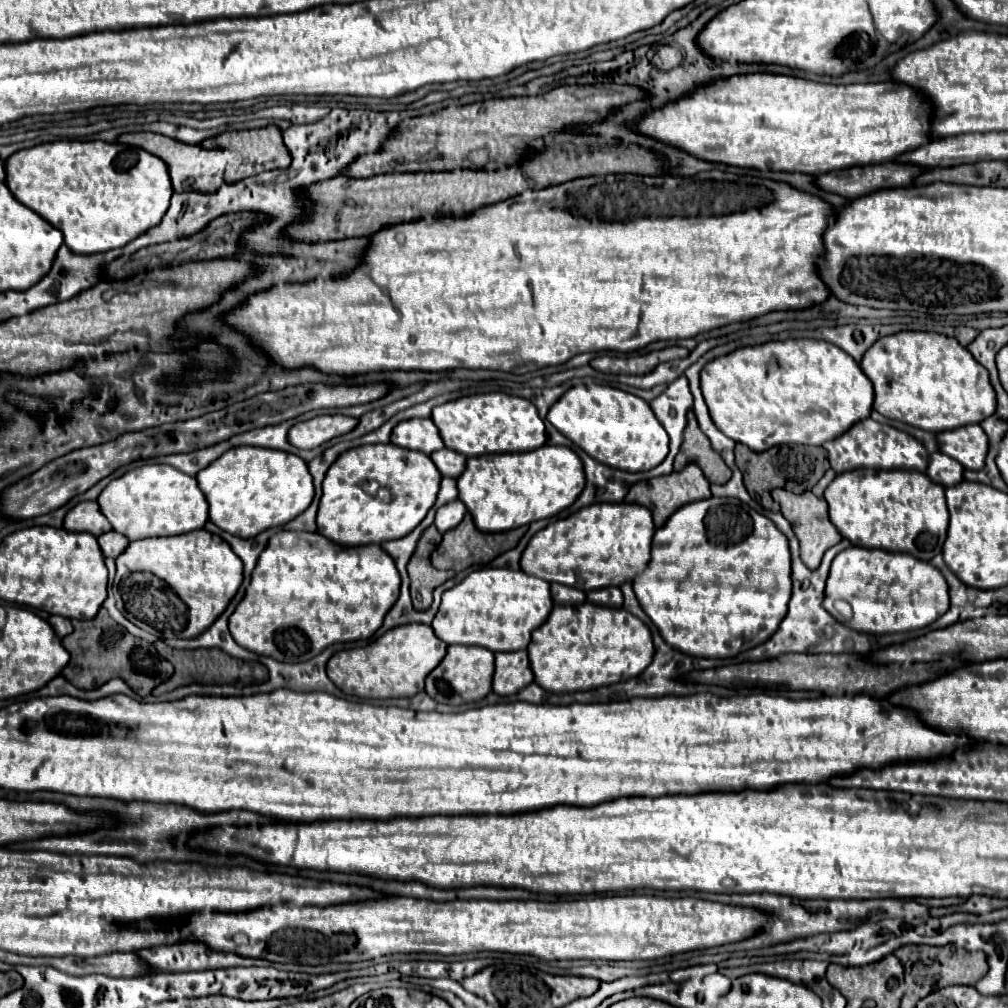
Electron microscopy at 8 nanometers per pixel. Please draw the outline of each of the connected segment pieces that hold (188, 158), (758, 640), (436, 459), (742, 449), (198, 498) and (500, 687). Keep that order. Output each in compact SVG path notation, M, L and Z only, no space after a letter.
M125 133L117 137L117 143L145 149L147 153L163 159L167 163L175 193L183 193L183 191L211 193L223 185L223 171L229 159L229 153L223 149L201 149L199 145L185 145L181 141L175 141L171 137L157 135L157 133Z
M711 497L687 503L657 529L651 561L633 579L633 591L673 649L691 657L735 657L765 643L787 615L791 597L787 537L771 519L739 499Z
M451 449L435 451L431 453L431 459L443 477L453 477L453 479L457 479L465 471L465 463L467 463L465 455Z
M739 443L735 447L735 463L743 471L743 481L745 481L749 495L753 499L757 499L757 503L763 509L769 509L769 511L779 511L779 505L771 499L771 489L783 487L793 493L803 493L803 491L811 489L829 469L825 449L823 447L805 447L805 445L781 445L781 447L773 447L765 453L755 453Z
M143 465L127 471L103 489L97 503L113 529L123 533L129 541L195 531L209 519L209 505L197 485L197 479L167 465Z
M527 651L495 653L493 691L497 695L513 695L533 681Z

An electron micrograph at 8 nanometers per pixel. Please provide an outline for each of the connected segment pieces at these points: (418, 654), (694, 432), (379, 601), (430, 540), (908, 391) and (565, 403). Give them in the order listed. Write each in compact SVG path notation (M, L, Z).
M411 623L401 625L367 647L345 649L335 653L327 661L327 675L345 693L361 699L389 699L389 697L413 697L425 687L425 677L439 665L447 649L429 625Z
M687 413L687 427L679 455L675 457L675 471L681 471L687 463L695 463L709 483L723 485L731 479L731 469L725 465L721 455L711 449L707 435L699 429L695 413Z
M279 531L271 537L267 549L251 575L245 597L229 617L233 639L257 655L267 655L277 661L307 661L319 655L333 643L369 639L383 623L387 611L399 597L399 571L381 545L345 547L309 531Z
M431 525L419 539L415 555L411 557L409 563L409 579L411 579L411 599L413 599L413 607L415 609L427 609L433 601L433 589L441 585L447 579L451 579L455 573L453 571L439 571L431 567L431 551L435 549L435 545L439 543L441 533L437 531L435 525Z
M917 331L887 335L865 351L859 365L875 387L873 409L887 419L925 431L939 433L981 423L997 405L987 369L947 335Z
M575 385L549 409L547 419L587 455L623 471L649 471L657 467L669 451L669 435L651 407L643 399L615 387Z

